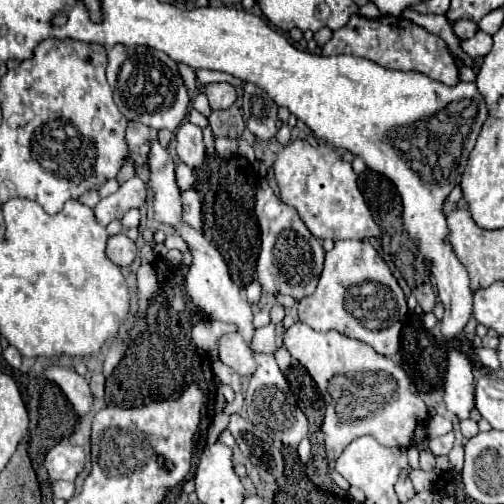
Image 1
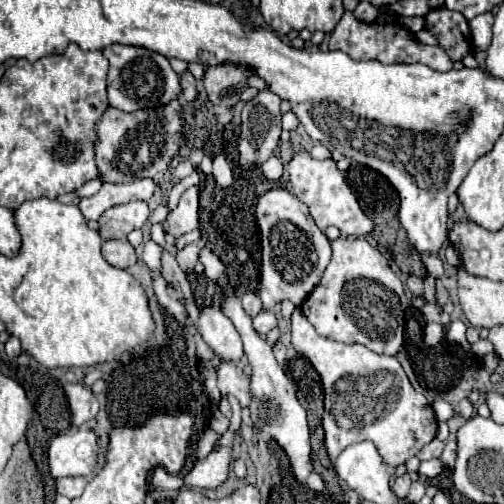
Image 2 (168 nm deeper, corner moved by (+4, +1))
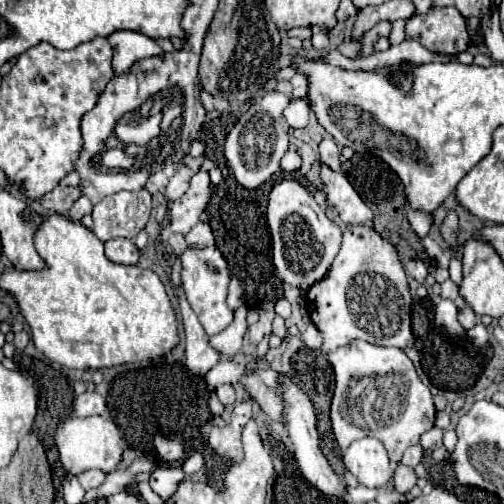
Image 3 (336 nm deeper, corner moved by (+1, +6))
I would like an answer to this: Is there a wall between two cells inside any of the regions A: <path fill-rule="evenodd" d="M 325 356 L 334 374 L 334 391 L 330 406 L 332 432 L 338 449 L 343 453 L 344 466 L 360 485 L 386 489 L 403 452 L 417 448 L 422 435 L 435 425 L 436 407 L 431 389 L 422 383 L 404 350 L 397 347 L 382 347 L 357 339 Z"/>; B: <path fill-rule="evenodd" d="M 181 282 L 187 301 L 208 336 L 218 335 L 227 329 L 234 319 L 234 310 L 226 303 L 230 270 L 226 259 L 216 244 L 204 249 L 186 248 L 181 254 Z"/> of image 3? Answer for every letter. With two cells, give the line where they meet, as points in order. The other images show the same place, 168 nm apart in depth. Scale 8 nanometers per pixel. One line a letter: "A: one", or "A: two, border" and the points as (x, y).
A: two, border (343, 453), (356, 439), (363, 436), (374, 436), (384, 447), (389, 463), (393, 467)
B: one

